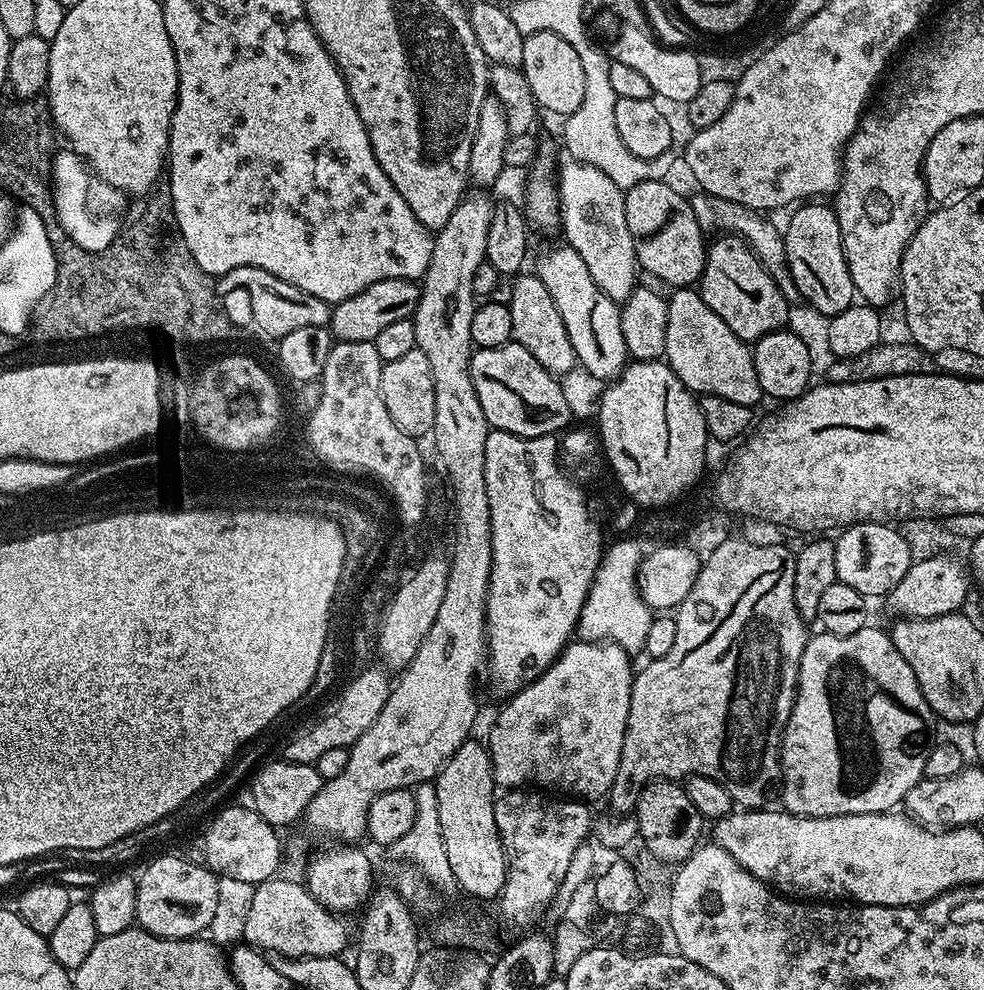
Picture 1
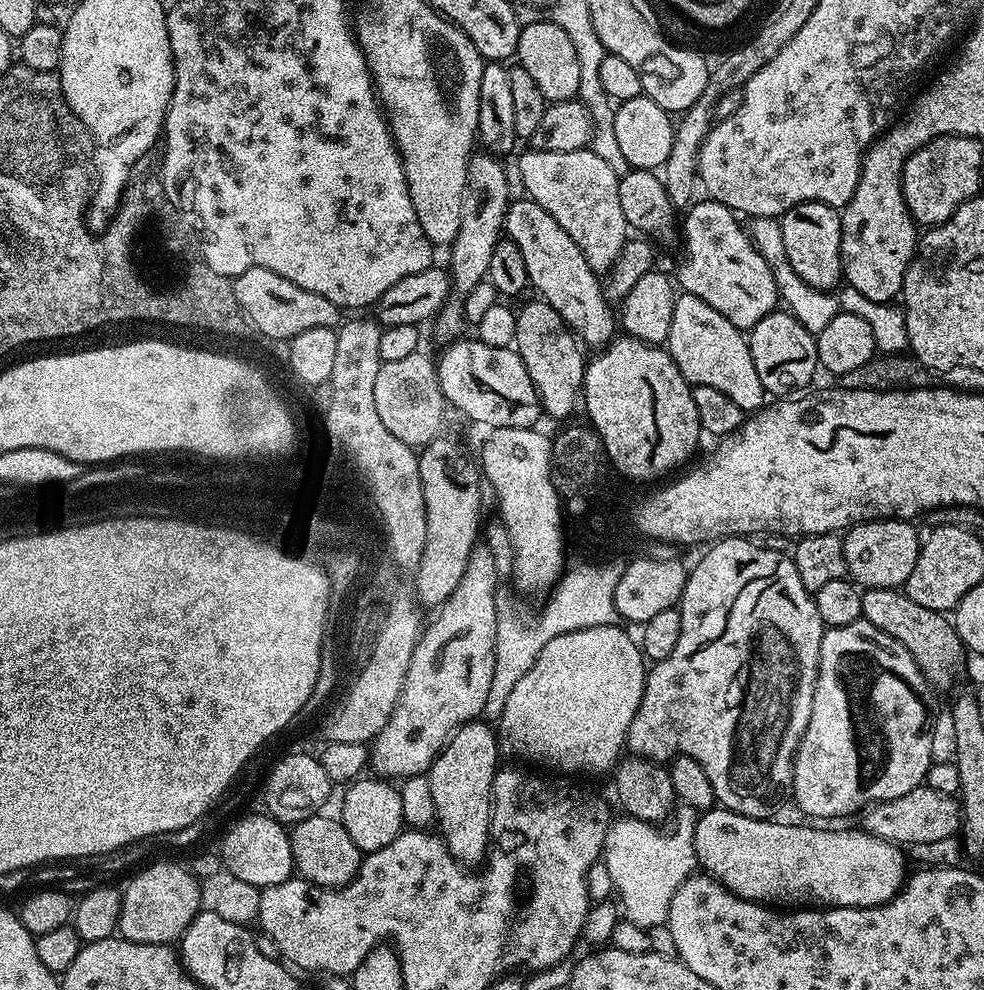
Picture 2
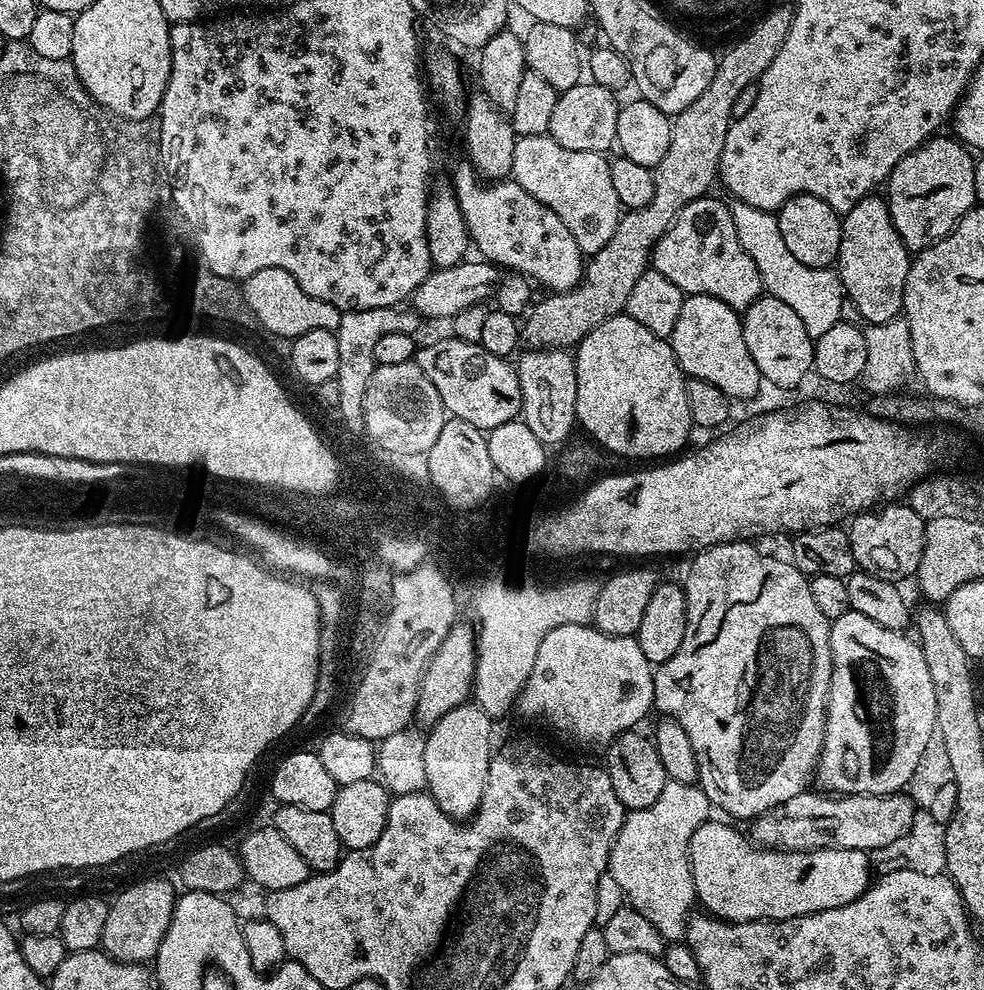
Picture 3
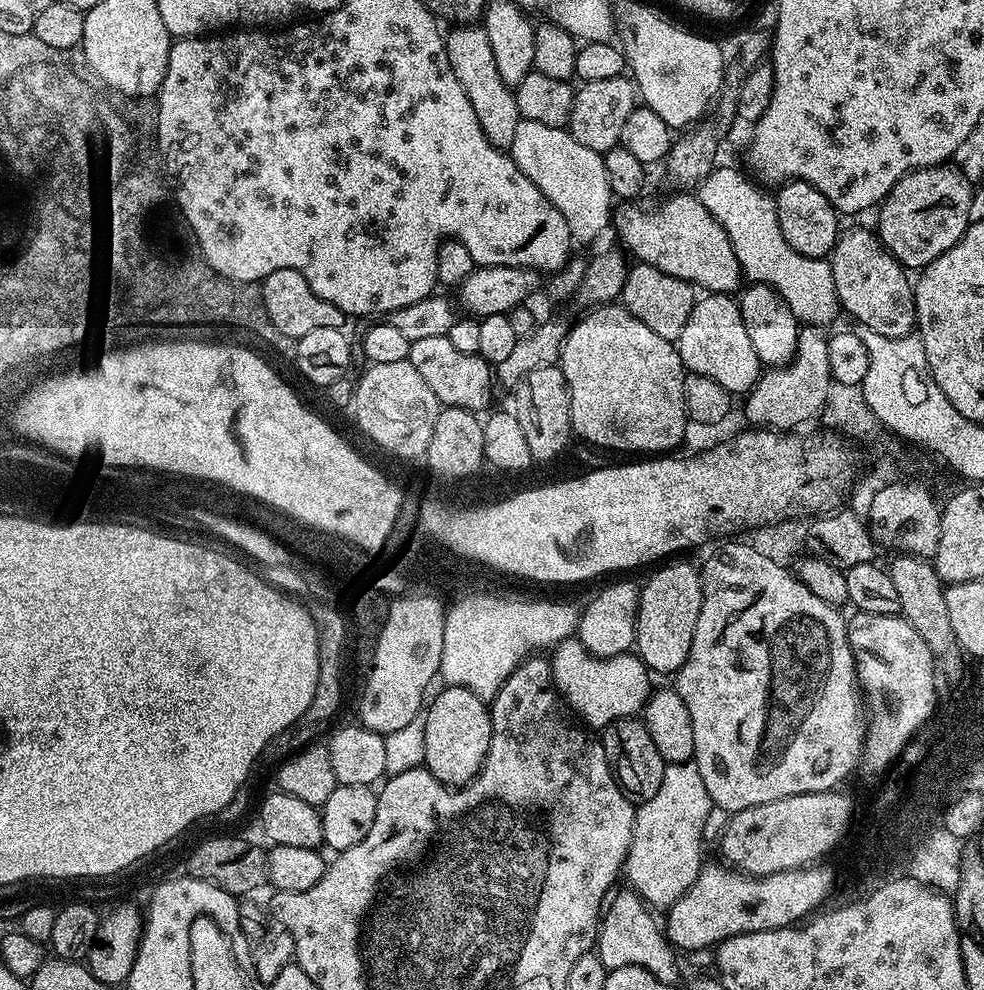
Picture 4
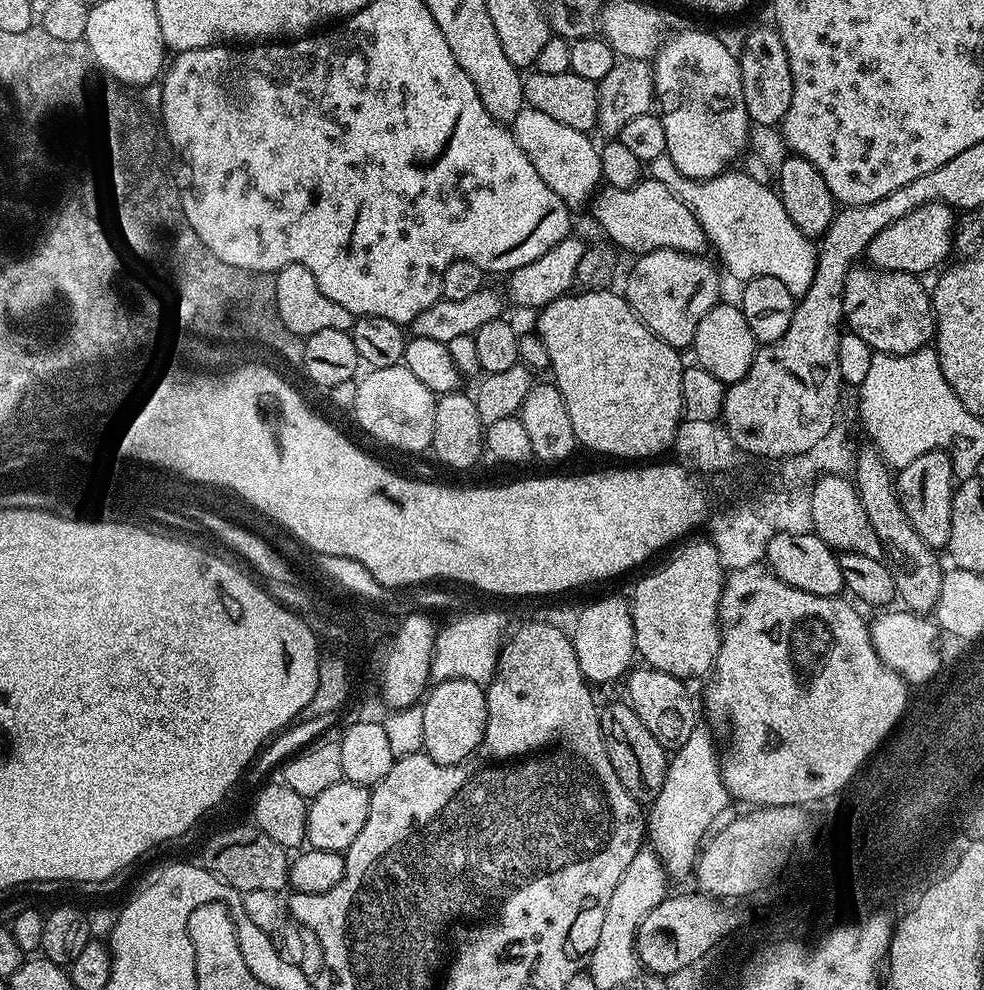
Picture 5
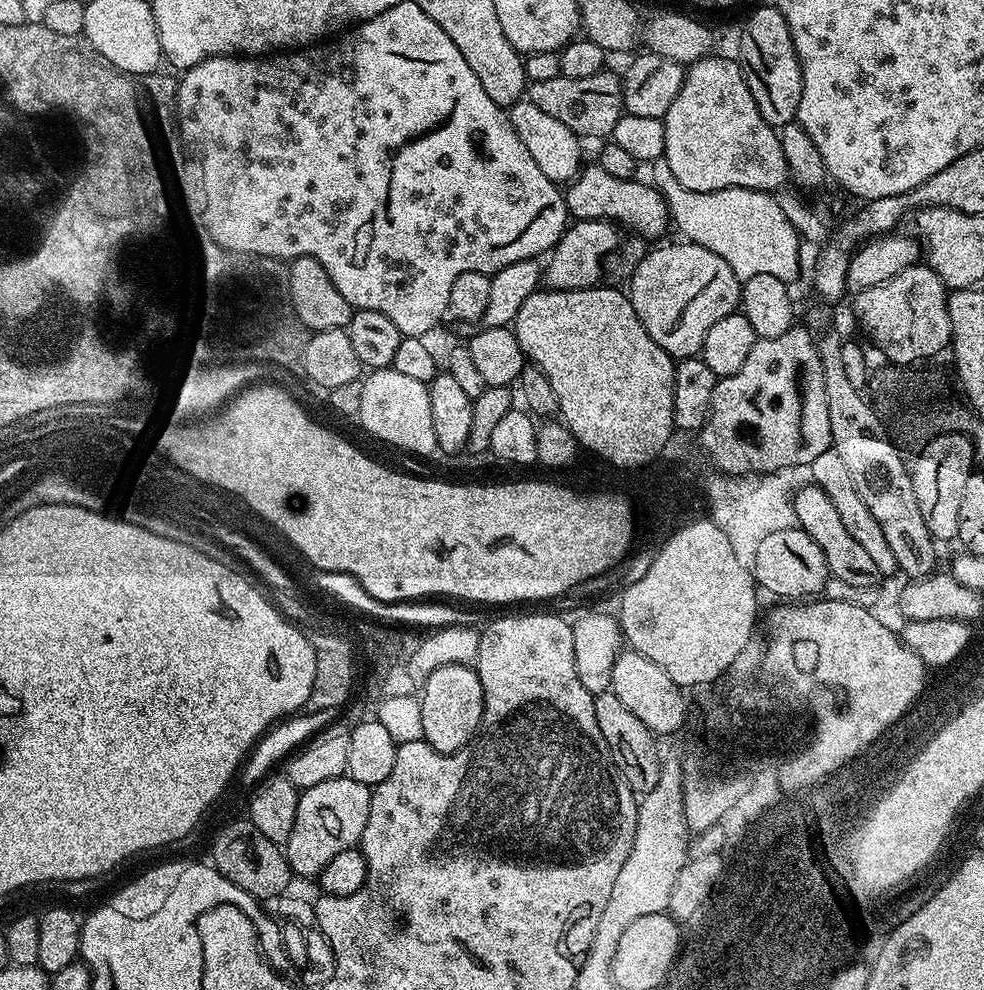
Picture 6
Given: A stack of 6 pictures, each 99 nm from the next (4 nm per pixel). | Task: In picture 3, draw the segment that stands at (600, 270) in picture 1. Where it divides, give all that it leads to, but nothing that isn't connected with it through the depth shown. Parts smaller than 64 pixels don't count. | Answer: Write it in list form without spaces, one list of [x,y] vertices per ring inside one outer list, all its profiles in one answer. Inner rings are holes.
[[[547,134],[522,136],[514,146],[511,179],[522,186],[526,194],[534,194],[542,206],[554,210],[554,214],[562,218],[585,257],[602,250],[602,246],[610,242],[614,230],[618,230],[622,205],[618,190],[610,183],[610,163],[599,152],[566,150],[566,146],[558,146]]]

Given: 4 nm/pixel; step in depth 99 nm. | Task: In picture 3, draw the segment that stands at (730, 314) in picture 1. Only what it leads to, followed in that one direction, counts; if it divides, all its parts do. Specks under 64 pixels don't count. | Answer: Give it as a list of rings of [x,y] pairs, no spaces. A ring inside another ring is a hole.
[[[707,195],[682,206],[682,214],[678,214],[666,234],[658,238],[652,251],[651,267],[670,278],[674,286],[689,296],[706,294],[726,302],[726,306],[743,310],[762,295],[764,283],[758,274],[758,266],[754,266],[750,254],[742,250],[742,242],[738,242],[731,207],[712,199]]]

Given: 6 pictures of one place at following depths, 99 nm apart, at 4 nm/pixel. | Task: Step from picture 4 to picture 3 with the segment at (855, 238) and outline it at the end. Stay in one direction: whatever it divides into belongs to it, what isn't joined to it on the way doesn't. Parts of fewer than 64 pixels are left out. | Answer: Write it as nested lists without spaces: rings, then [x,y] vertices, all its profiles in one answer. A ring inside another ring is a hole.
[[[883,195],[862,198],[858,206],[843,213],[840,225],[840,249],[835,271],[840,273],[846,298],[854,302],[857,317],[868,324],[897,319],[904,311],[904,287],[910,263],[910,251],[895,229]]]

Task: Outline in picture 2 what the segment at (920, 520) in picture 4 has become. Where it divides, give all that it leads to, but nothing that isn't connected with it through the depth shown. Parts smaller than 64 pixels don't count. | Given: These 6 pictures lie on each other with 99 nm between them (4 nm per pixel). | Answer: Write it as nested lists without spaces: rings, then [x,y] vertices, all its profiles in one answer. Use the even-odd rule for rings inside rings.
[[[868,520],[865,524],[853,524],[842,536],[848,576],[864,590],[899,589],[910,578],[914,562],[918,562],[922,536],[916,533],[916,526],[907,520]]]

